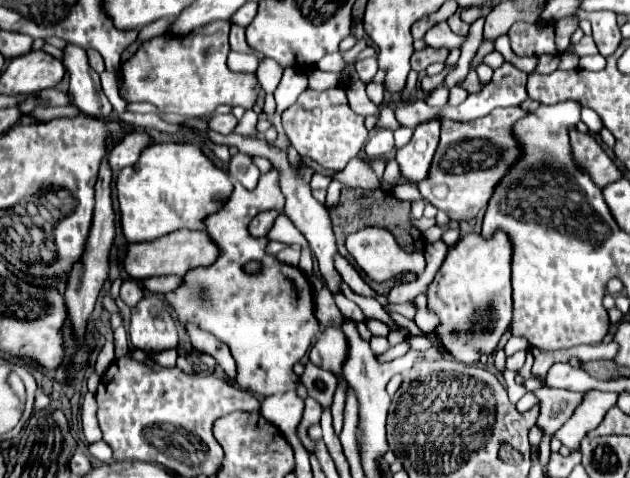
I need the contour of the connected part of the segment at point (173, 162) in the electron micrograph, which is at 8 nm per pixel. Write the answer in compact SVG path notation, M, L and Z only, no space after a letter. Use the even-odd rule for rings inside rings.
M153 144L139 162L117 176L123 234L129 242L157 240L175 230L205 230L203 220L221 210L233 192L229 174L217 168L195 144Z

